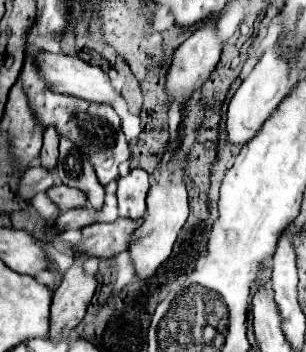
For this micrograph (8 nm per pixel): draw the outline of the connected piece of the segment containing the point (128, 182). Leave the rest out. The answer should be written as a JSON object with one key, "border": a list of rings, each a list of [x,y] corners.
{"border":[[[132,169],[126,177],[118,179],[118,209],[120,217],[142,219],[146,213],[146,193],[150,189],[150,175],[144,169]]]}

